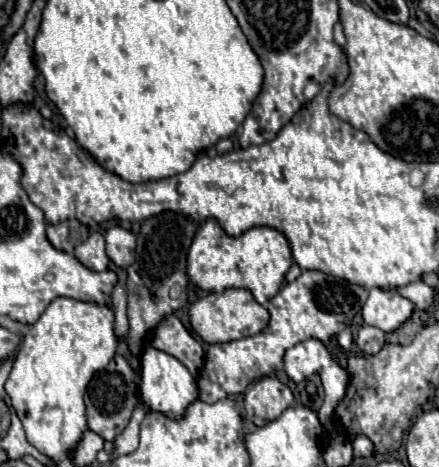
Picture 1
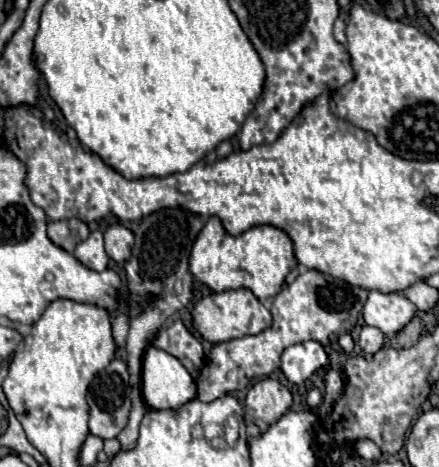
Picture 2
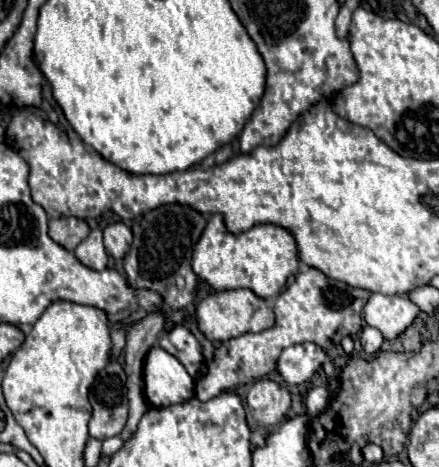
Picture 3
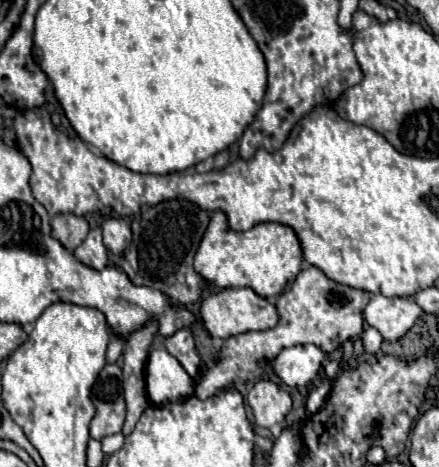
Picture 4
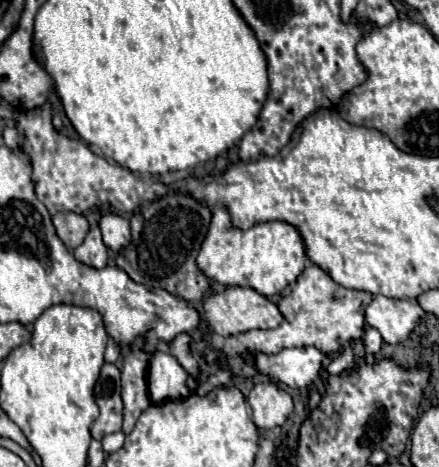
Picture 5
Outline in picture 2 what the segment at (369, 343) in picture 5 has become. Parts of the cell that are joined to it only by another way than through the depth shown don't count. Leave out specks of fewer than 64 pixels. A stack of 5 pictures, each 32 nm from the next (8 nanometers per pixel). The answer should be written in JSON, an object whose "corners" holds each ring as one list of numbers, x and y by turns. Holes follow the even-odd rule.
{"corners":[[362,326,360,348,368,354,376,354,382,348,382,332,378,328,372,328,372,326]]}

